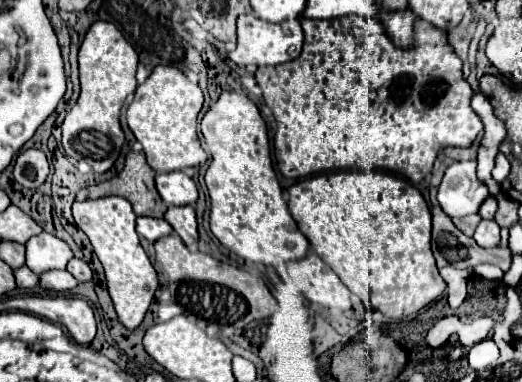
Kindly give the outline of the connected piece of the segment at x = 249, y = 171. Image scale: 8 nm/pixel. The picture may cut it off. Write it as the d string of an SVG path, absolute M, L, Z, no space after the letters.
M224 91L202 117L200 131L212 157L204 179L210 195L210 229L214 237L238 257L272 267L306 255L308 239L298 231L278 185L266 123L258 107L242 93Z

